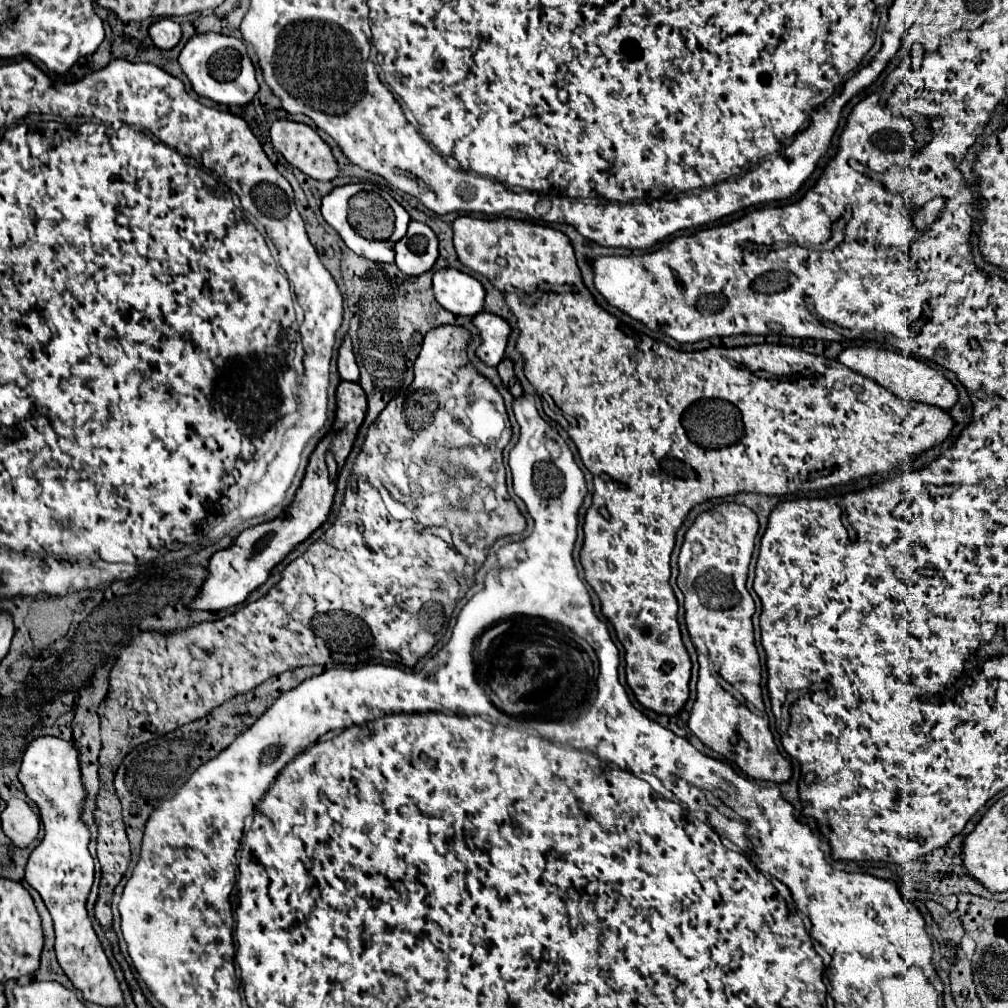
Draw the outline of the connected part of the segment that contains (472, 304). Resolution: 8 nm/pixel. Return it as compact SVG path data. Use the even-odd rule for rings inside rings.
M445 267L433 275L433 293L437 303L453 315L475 317L483 311L483 285L457 269Z

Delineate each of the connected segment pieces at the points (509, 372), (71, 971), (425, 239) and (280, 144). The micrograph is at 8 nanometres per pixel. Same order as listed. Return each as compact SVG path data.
M503 359L503 361L501 361L501 365L497 367L497 373L499 373L499 377L501 377L503 385L505 385L505 387L509 387L509 391L511 391L511 395L513 395L515 399L523 395L523 389L521 389L521 385L519 385L519 381L515 379L513 363L511 363L509 359Z
M59 737L35 739L23 755L19 781L27 797L37 803L45 825L45 837L33 849L25 877L31 881L31 887L39 891L53 917L54 949L59 965L65 969L71 983L83 991L87 1001L103 1007L123 1007L121 987L85 911L87 895L93 885L93 859L87 851L89 831L79 819L85 789L81 783L77 749Z
M419 221L409 223L409 231L395 245L395 265L409 277L427 273L437 261L437 235Z
M277 119L269 131L273 147L297 169L317 181L337 177L337 161L331 147L303 123Z

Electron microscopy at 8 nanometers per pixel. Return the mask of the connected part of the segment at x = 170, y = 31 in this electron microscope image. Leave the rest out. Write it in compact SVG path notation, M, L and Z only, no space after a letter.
M161 19L149 27L149 35L151 35L155 47L173 49L181 39L181 27L179 27L179 23L175 23L171 19Z

